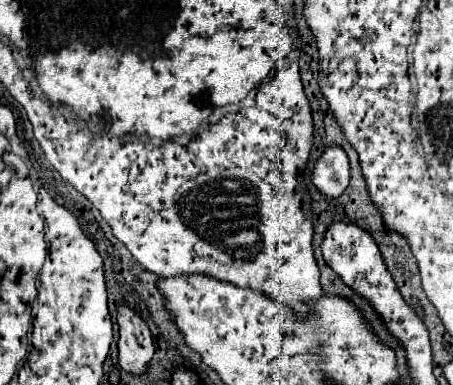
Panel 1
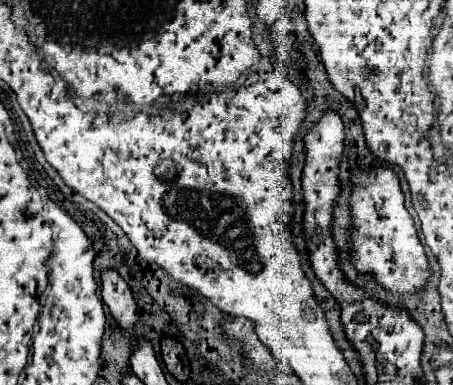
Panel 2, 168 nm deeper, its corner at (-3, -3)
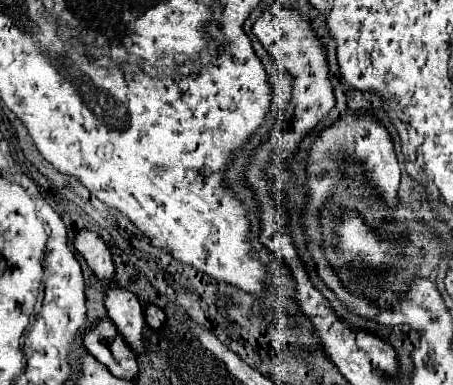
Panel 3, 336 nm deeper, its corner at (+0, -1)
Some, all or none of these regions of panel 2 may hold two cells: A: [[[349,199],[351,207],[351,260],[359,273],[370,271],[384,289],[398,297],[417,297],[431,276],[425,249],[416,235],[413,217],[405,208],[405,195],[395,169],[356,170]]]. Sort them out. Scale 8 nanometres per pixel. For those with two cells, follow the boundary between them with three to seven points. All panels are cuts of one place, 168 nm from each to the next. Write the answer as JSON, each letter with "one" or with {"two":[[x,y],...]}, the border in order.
{"A":"one"}

